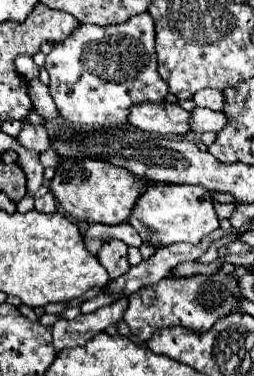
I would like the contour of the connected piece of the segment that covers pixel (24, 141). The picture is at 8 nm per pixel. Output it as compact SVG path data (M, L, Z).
M24 125L16 139L22 147L36 149L40 153L50 147L50 137L48 137L48 131L44 125Z

